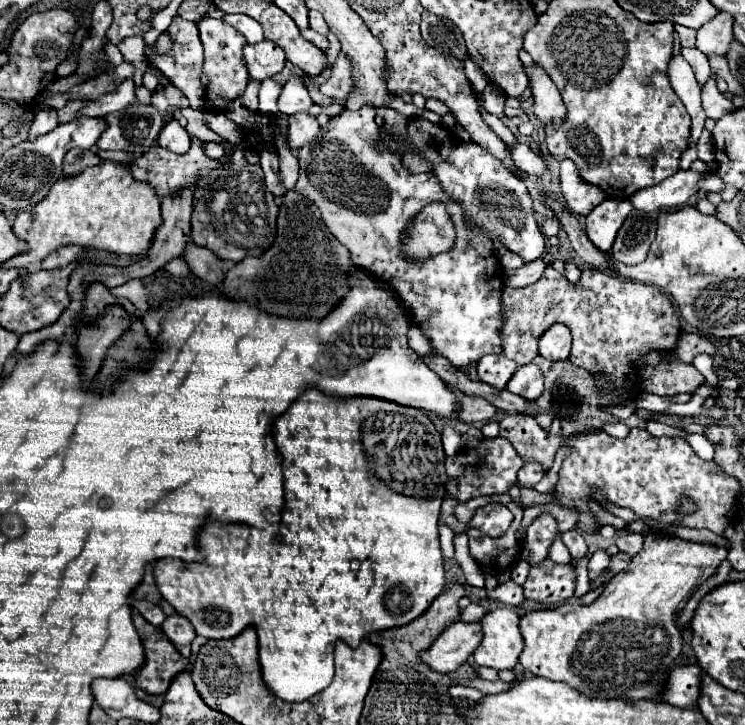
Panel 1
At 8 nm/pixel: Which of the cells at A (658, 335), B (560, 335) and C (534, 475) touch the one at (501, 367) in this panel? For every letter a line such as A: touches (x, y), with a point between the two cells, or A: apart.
A: touches (510, 358)
B: apart
C: apart

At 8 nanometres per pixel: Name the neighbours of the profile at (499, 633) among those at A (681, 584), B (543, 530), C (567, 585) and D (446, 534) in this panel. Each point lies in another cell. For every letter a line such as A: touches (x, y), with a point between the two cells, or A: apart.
A: touches (522, 638)
B: apart
C: apart
D: apart

